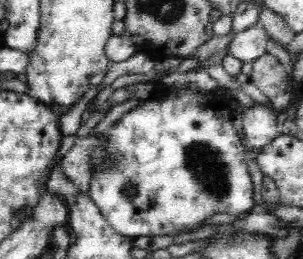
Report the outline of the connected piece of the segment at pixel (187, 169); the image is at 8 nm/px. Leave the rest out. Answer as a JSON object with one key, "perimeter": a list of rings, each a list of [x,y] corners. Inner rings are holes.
{"perimeter":[[[172,87],[157,89],[151,97],[143,100],[135,108],[128,110],[114,124],[112,136],[110,136],[110,142],[107,146],[111,160],[103,166],[99,166],[99,170],[96,173],[92,173],[88,197],[95,203],[95,206],[117,234],[132,240],[141,236],[178,236],[180,234],[188,234],[205,226],[209,221],[213,221],[215,217],[224,217],[227,213],[234,214],[234,216],[249,214],[247,211],[251,212],[255,206],[253,198],[254,186],[244,158],[245,148],[240,143],[240,135],[238,135],[232,123],[234,115],[235,111],[232,109],[231,101],[223,98],[216,91],[199,93],[198,91],[192,91],[188,87],[180,90],[172,89]]]}

